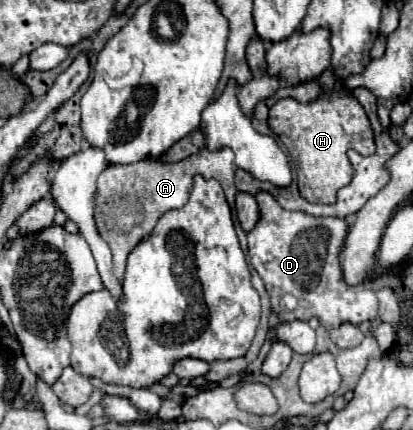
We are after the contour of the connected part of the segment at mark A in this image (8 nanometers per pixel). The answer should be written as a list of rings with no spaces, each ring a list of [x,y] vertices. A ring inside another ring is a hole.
[[[229,147],[219,151],[201,149],[199,153],[183,159],[181,163],[161,163],[157,159],[145,159],[141,163],[131,165],[109,165],[97,179],[97,195],[95,195],[95,225],[99,235],[107,241],[113,253],[113,273],[119,281],[125,275],[127,255],[137,247],[137,243],[151,235],[159,217],[171,209],[179,209],[187,203],[189,189],[193,185],[193,175],[203,175],[205,179],[217,179],[231,203],[232,218],[240,246],[245,253],[248,251],[247,233],[243,231],[237,219],[233,201],[235,201],[235,165],[233,151]],[[137,201],[141,203],[141,215],[137,215]]]

